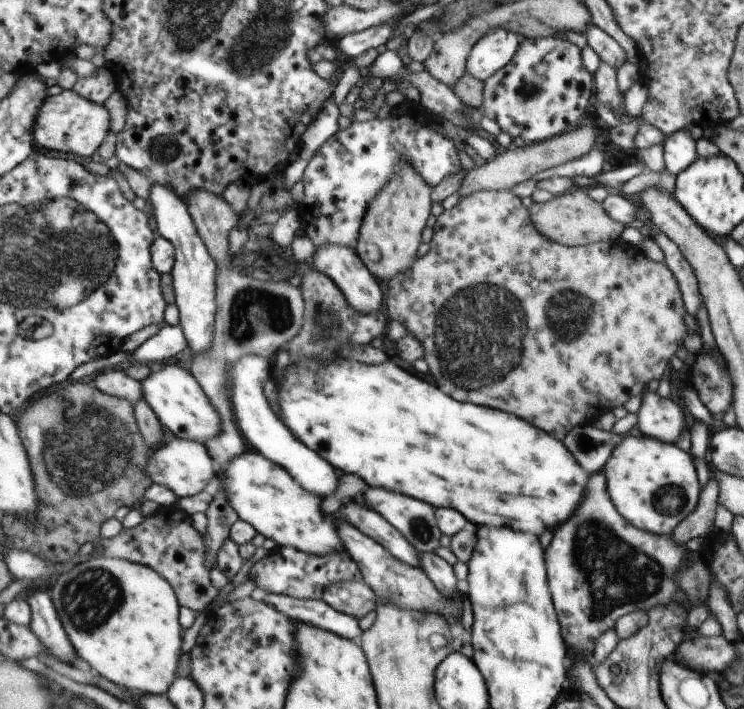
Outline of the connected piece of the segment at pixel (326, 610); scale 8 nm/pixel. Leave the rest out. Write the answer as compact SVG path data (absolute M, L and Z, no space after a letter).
M266 592L262 600L276 607L278 611L285 613L292 620L319 626L323 630L340 635L341 638L357 642L361 636L357 619L333 610L321 599L299 600L289 595Z

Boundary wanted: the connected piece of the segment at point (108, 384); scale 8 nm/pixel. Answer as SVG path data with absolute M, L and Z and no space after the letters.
M112 370L99 373L90 378L89 381L101 392L114 397L125 398L134 405L144 399L141 381L123 371Z

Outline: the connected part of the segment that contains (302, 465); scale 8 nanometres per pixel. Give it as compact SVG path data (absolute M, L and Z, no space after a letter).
M245 356L229 368L229 378L233 383L232 404L236 422L246 441L250 442L255 451L287 468L289 474L293 474L293 478L305 490L317 494L321 500L327 498L337 488L339 476L325 460L321 460L321 456L317 456L314 450L303 444L293 433L291 434L291 429L273 412L271 402L263 390L265 380L273 379L271 368L271 362L263 356Z

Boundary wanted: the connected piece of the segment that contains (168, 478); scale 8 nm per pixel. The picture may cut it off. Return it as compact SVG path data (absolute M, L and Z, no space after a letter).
M174 437L173 440L156 449L147 464L145 474L153 480L153 483L167 486L181 498L196 497L197 494L203 493L211 478L218 476L216 464L209 454L208 447L200 442L179 437Z

